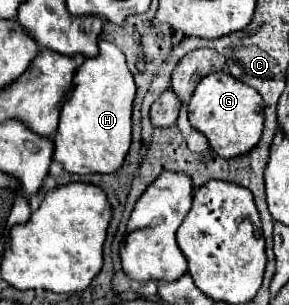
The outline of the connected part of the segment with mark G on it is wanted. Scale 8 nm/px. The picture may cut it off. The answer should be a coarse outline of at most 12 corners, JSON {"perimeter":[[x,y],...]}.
{"perimeter":[[232,74],[196,86],[190,124],[218,156],[258,144],[264,102]]}

